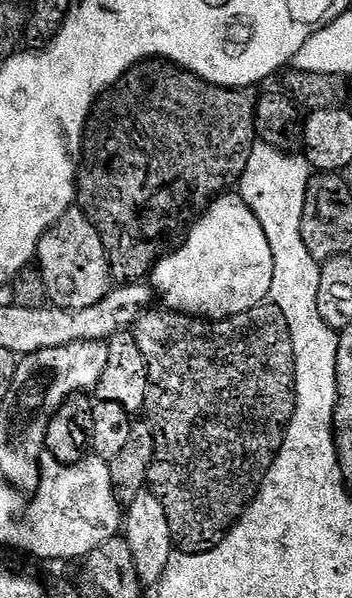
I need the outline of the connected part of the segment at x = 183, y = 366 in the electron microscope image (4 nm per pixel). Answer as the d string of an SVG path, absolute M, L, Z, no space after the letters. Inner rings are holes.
M259 304L254 309L244 312L240 316L226 318L222 322L212 322L209 320L190 320L179 316L174 312L163 312L147 309L138 315L133 323L132 331L138 349L143 354L146 361L146 374L149 382L158 382L162 390L148 390L146 392L145 409L150 410L148 422L156 431L156 441L154 443L154 455L159 458L157 464L151 464L154 469L154 483L149 489L162 502L164 512L167 514L168 527L171 528L171 540L173 549L184 554L203 554L222 541L222 536L230 531L231 526L242 517L246 510L248 500L253 499L256 494L256 483L260 475L271 463L276 453L276 443L288 421L288 407L292 402L292 363L291 348L288 341L287 331L284 329L282 315L274 308L268 308ZM162 394L170 397L170 402L162 402ZM178 394L186 394L186 398L181 401L174 397Z

